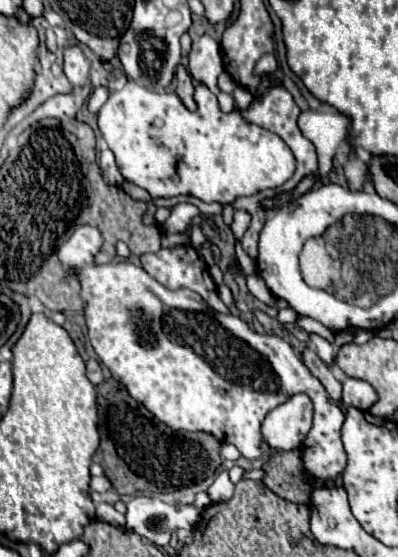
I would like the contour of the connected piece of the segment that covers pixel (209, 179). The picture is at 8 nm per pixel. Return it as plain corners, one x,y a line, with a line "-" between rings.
128,82
122,90
112,92
110,100
98,112
98,128
108,148
116,156
120,174
148,190
152,198
170,198
170,196
196,196
204,202
230,204
238,196
252,196
266,188
282,186
296,170
296,158
292,150
276,134
248,124
240,112
224,114
218,108
216,96
202,84
196,84
194,100
198,108
190,112
182,100
172,92
152,92
134,82

